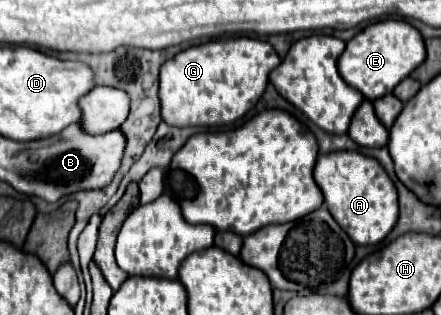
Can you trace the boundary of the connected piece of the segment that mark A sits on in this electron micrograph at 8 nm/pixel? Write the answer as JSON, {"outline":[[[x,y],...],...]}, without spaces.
{"outline":[[[330,152],[318,156],[314,166],[314,180],[324,194],[324,202],[330,214],[344,226],[344,232],[356,244],[382,242],[398,220],[398,194],[378,160],[362,156],[358,152]]]}

